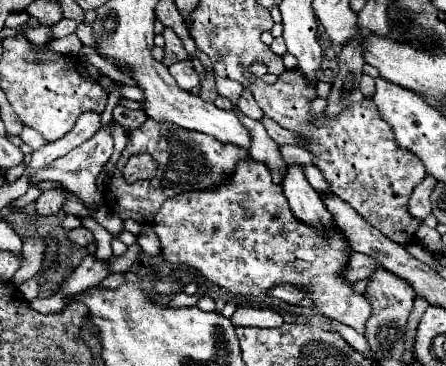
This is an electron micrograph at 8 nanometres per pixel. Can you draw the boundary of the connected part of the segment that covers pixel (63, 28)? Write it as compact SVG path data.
M62 18L56 26L52 26L52 36L54 38L62 38L62 36L68 36L76 32L76 22L70 20L70 18Z

